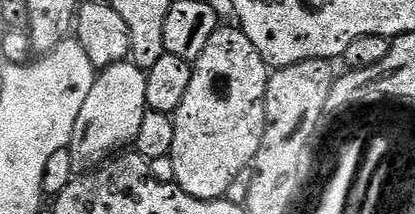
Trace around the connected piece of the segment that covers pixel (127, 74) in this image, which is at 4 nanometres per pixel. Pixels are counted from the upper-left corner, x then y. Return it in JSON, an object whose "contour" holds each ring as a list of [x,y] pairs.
{"contour":[[[130,60],[96,73],[93,88],[77,116],[77,124],[73,124],[69,149],[76,176],[99,169],[112,156],[126,151],[134,143],[137,132],[141,132],[141,120],[145,120],[149,109],[146,84],[145,71]]]}

